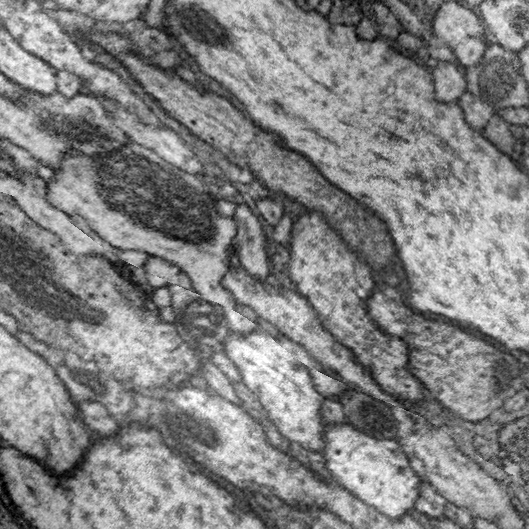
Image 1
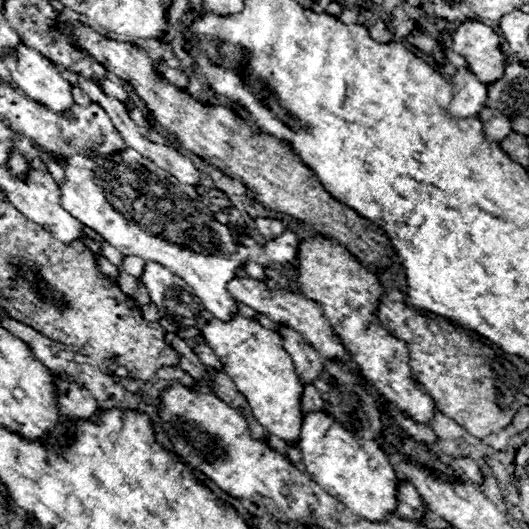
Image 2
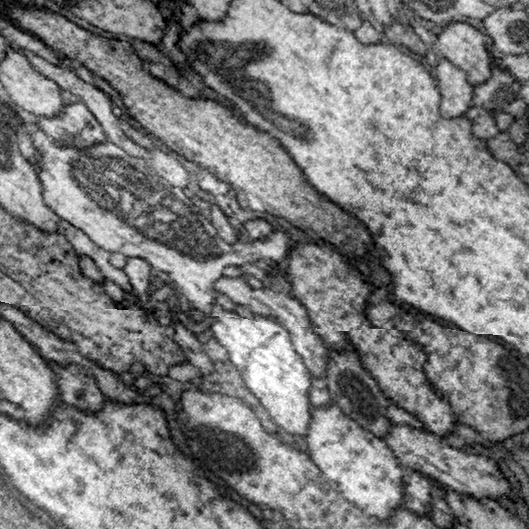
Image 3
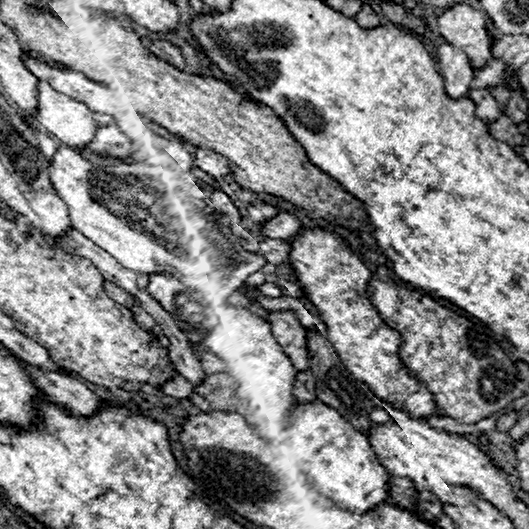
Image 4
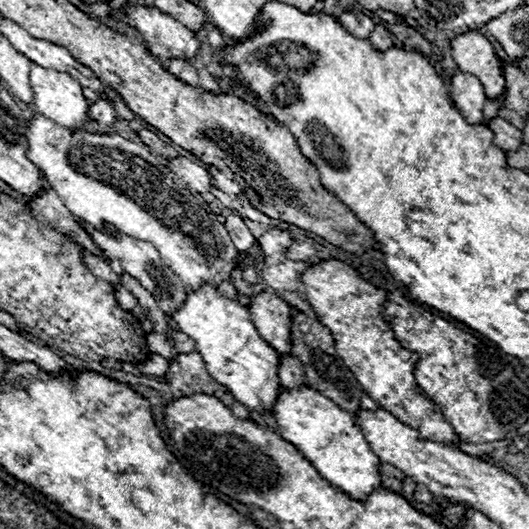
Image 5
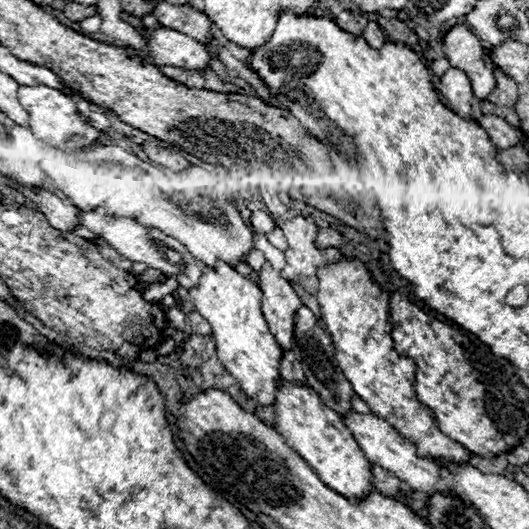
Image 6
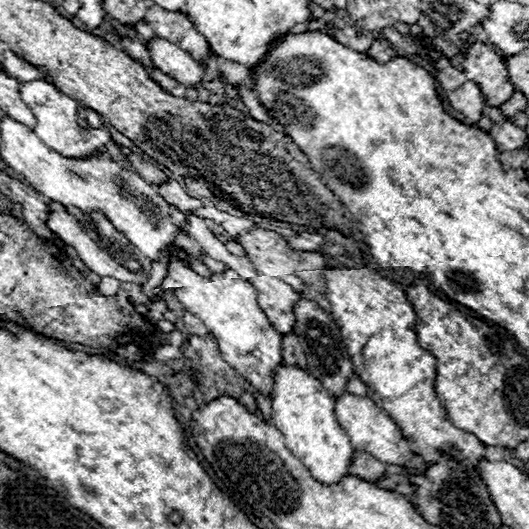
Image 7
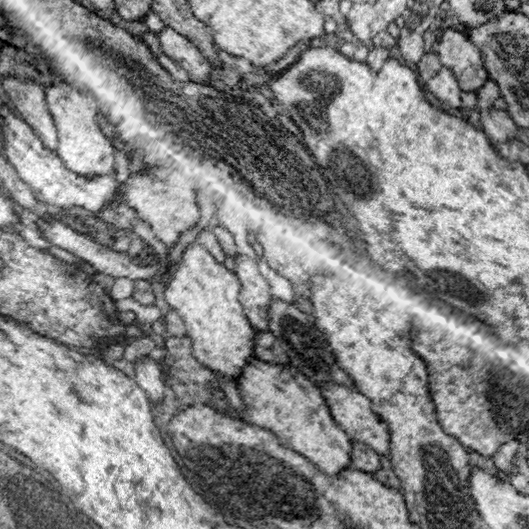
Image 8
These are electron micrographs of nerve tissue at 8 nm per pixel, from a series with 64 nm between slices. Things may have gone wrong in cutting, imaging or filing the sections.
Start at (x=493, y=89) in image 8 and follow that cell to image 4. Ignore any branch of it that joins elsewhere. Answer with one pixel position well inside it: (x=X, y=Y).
(x=519, y=50)

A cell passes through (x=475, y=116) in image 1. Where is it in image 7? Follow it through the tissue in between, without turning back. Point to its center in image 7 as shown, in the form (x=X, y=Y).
(x=511, y=138)

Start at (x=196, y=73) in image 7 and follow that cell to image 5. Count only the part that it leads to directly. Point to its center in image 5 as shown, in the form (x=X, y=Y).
(x=165, y=37)

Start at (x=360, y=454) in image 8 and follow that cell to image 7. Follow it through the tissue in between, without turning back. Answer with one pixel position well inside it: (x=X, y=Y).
(x=365, y=466)

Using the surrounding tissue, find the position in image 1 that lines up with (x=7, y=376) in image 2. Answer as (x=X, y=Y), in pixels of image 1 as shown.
(x=13, y=385)

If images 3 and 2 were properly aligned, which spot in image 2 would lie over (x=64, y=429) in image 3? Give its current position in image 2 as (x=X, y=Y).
(x=50, y=428)

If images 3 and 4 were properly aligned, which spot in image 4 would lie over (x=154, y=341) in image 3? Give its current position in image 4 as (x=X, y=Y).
(x=154, y=361)

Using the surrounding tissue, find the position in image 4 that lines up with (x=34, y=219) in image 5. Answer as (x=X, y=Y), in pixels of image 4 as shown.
(x=53, y=250)

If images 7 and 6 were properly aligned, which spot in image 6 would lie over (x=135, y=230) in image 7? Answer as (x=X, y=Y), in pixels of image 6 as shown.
(x=174, y=218)

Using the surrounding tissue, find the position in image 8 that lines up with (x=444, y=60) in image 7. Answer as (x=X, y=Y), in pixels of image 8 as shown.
(x=424, y=48)

